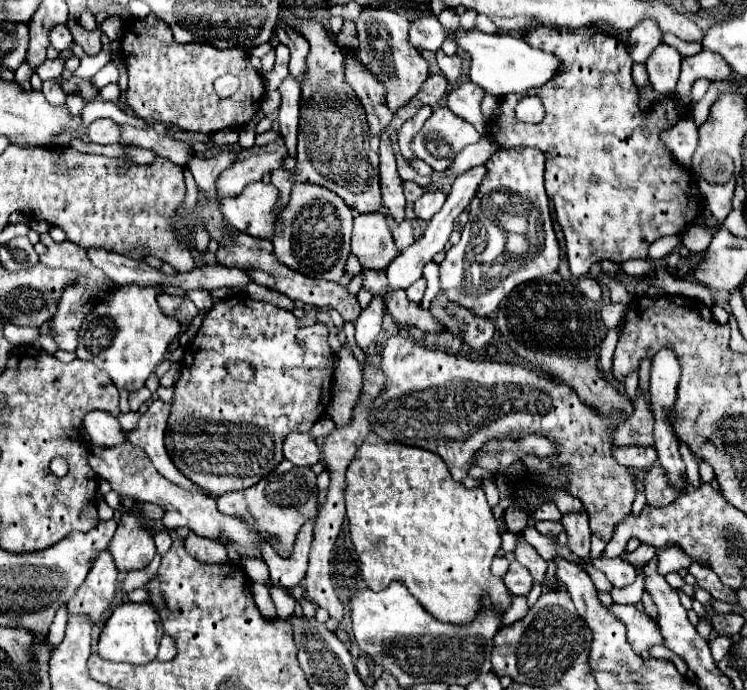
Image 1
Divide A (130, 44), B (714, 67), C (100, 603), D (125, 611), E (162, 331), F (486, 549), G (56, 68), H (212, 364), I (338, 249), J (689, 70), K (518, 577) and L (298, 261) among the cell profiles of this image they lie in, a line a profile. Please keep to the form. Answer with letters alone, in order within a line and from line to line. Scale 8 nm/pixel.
A
B J
C
D
E
F
G
H
I L
K

